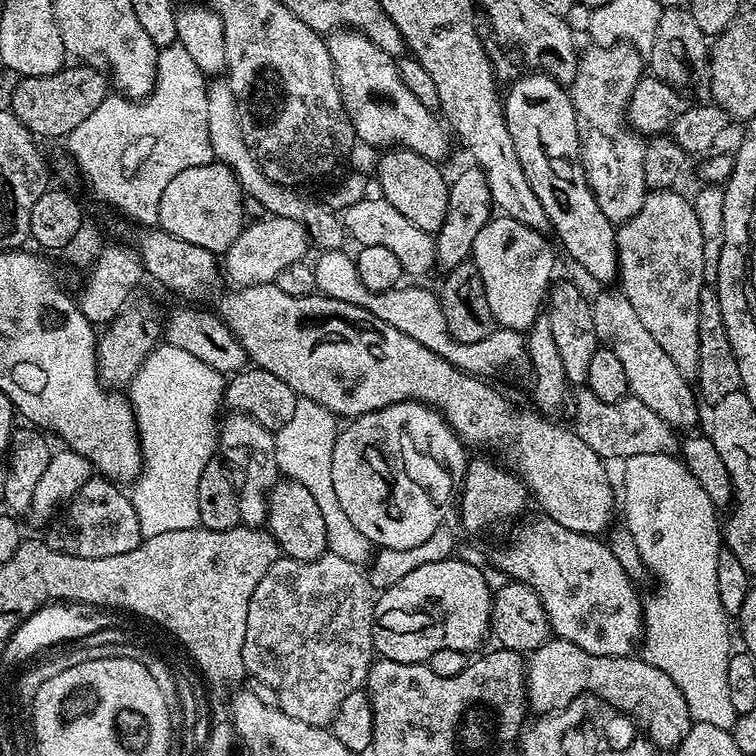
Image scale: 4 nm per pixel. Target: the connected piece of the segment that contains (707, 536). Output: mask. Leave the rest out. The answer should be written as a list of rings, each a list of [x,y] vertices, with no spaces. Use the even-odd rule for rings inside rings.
[[[665,452],[658,454],[640,454],[638,457],[630,457],[623,461],[624,466],[624,520],[623,523],[630,530],[634,538],[634,546],[638,546],[638,554],[642,556],[642,565],[648,568],[654,575],[660,576],[660,593],[657,596],[647,597],[643,605],[644,626],[642,629],[642,648],[644,644],[643,659],[650,661],[658,670],[670,674],[674,682],[682,690],[686,702],[690,706],[690,714],[693,721],[702,724],[716,724],[719,728],[731,729],[736,723],[737,713],[734,710],[734,702],[730,700],[730,686],[728,685],[728,662],[733,655],[732,636],[728,633],[729,613],[724,611],[724,603],[718,590],[718,554],[722,551],[722,524],[716,521],[717,505],[713,504],[710,494],[698,486],[698,478],[690,474],[690,470],[684,465],[684,461],[675,455],[668,455]]]

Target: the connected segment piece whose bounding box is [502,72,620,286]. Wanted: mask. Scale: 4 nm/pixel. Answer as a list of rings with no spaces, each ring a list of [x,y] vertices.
[[[542,72],[524,74],[521,80],[513,79],[508,97],[503,97],[504,121],[514,138],[518,162],[530,182],[530,190],[538,194],[549,218],[554,234],[568,250],[573,262],[600,286],[617,279],[620,259],[616,249],[617,225],[612,223],[598,206],[588,185],[580,155],[580,127],[572,105],[569,89],[552,76]]]

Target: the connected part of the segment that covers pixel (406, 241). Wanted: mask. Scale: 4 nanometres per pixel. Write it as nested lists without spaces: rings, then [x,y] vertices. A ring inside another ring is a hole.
[[[365,198],[349,204],[342,212],[342,227],[349,237],[352,236],[357,240],[360,246],[386,246],[390,250],[394,250],[394,254],[398,258],[398,262],[402,262],[402,270],[405,277],[424,276],[428,271],[434,268],[436,263],[436,242],[433,233],[422,230],[418,226],[414,226],[414,222],[410,222],[410,218],[398,214],[398,210],[394,210],[394,206],[390,206],[390,202],[386,202],[382,198]]]

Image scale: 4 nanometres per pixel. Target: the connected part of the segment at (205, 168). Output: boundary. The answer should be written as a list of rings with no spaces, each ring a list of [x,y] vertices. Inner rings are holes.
[[[219,162],[200,165],[180,172],[168,183],[157,204],[156,222],[164,232],[174,234],[175,237],[182,238],[183,241],[190,242],[192,245],[202,246],[203,249],[223,254],[228,251],[244,227],[242,216],[243,214],[245,216],[246,210],[244,204],[242,208],[242,202],[244,203],[244,195],[240,183],[229,167]]]

